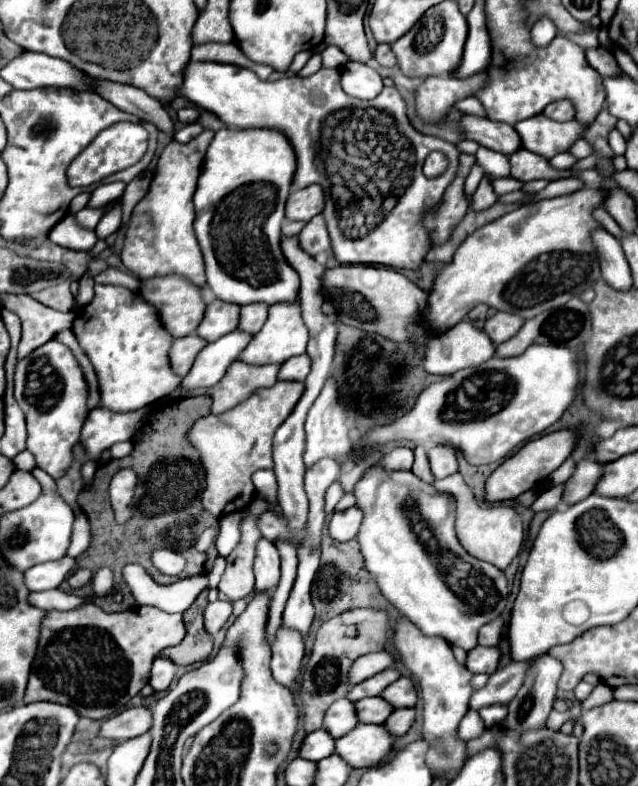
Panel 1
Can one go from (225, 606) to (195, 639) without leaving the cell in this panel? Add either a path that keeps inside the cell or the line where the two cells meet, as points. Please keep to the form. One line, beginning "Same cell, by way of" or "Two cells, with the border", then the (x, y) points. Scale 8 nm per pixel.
Two cells, with the border (208, 603), (207, 608), (204, 612), (204, 630), (210, 636), (213, 637)

